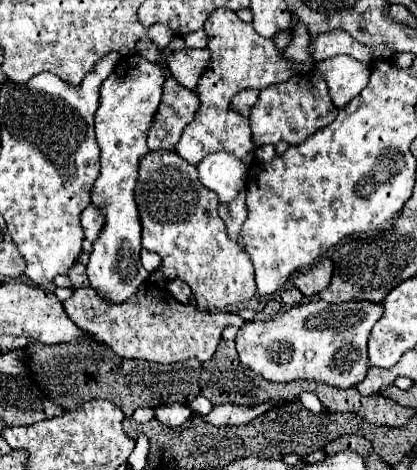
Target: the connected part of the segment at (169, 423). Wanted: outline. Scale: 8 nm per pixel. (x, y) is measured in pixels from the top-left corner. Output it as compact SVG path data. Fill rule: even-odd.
M168 403L156 409L156 419L166 427L180 427L190 415L192 415L192 409L182 403Z

